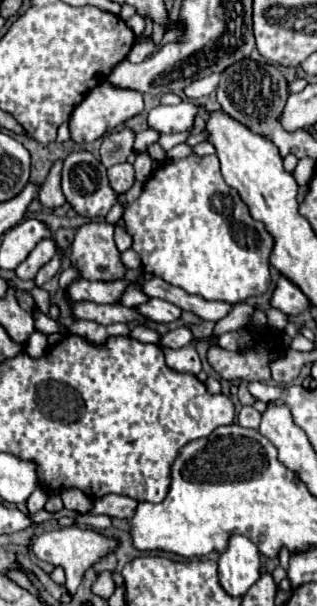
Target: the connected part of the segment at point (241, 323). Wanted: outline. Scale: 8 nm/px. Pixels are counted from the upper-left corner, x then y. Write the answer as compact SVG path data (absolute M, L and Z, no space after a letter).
M237 303L237 305L233 305L233 309L229 311L229 315L225 315L223 319L219 319L219 323L215 325L213 333L219 337L219 335L223 335L223 333L227 333L227 331L245 327L245 325L249 323L249 317L253 315L253 311L255 311L255 309L253 309L251 305L247 305L247 303Z

